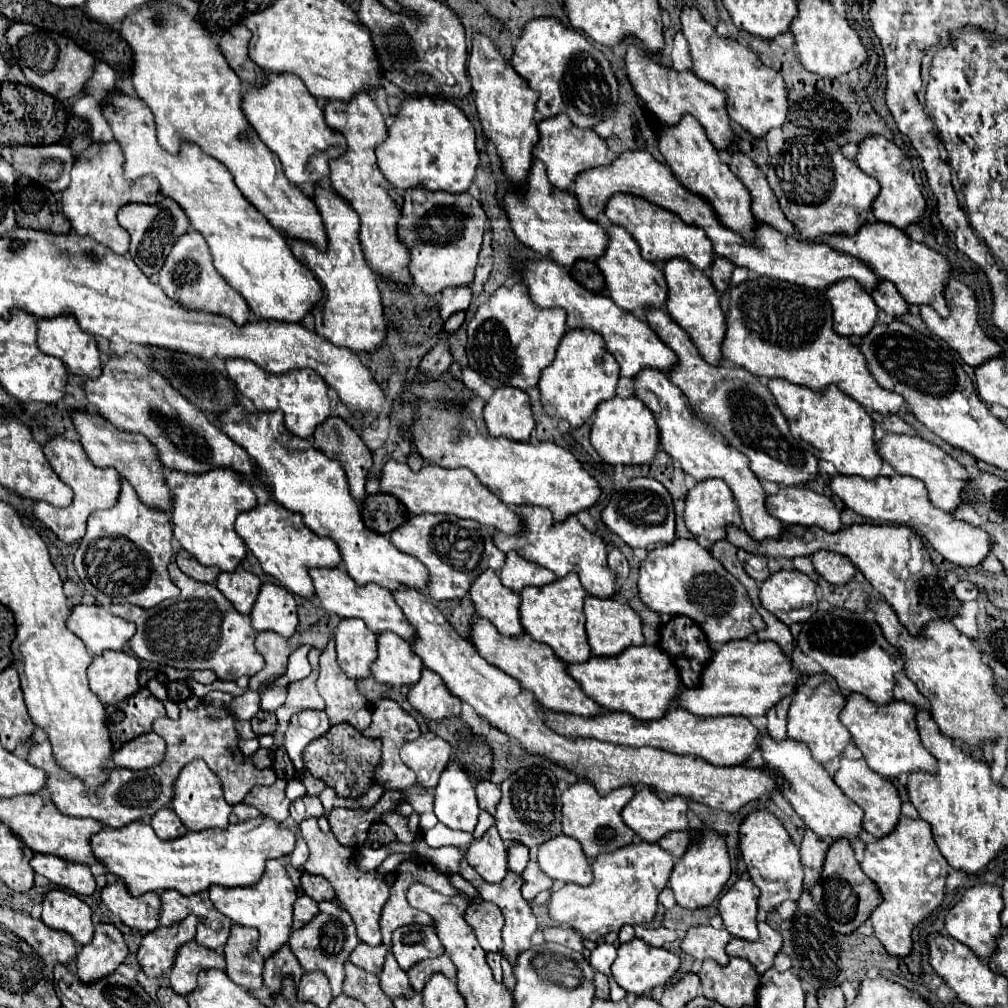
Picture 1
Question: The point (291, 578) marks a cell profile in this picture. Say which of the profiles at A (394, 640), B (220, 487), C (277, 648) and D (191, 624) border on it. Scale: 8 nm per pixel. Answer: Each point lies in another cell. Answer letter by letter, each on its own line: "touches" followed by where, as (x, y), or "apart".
A: apart
B: touches (237, 532)
C: apart
D: apart

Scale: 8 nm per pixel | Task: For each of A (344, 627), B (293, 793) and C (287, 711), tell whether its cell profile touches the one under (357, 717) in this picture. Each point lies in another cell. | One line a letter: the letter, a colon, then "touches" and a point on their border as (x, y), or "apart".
A: touches (340, 665)
B: apart
C: touches (316, 681)

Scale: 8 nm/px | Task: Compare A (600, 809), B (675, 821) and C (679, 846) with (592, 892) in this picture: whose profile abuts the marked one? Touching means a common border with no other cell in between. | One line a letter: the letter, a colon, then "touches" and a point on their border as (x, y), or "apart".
A: touches (611, 851)
B: touches (650, 842)
C: touches (666, 850)

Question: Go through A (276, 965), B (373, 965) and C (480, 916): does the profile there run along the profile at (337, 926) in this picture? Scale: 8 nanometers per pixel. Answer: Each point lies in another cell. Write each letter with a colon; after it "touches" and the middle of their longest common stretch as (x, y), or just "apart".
A: touches (295, 957)
B: touches (353, 949)
C: apart

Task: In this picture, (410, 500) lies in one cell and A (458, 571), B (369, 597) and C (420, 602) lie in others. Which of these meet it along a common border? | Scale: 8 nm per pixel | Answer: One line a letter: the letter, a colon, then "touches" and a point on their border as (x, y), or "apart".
A: touches (456, 516)
B: apart
C: apart

